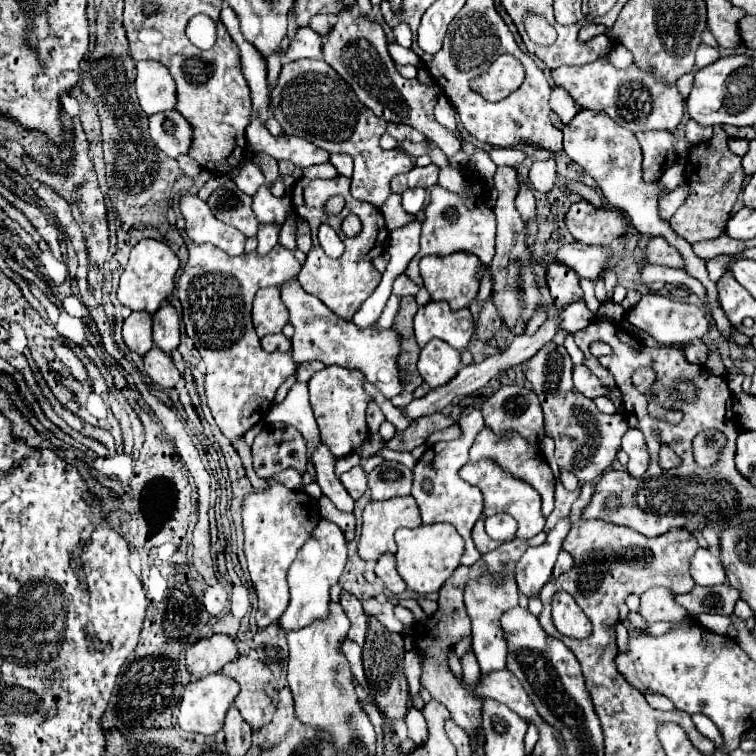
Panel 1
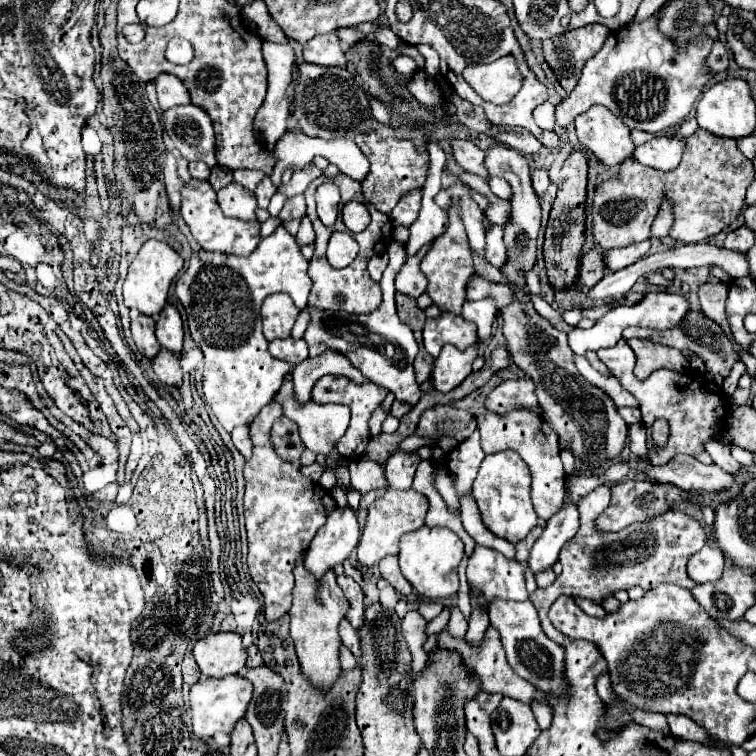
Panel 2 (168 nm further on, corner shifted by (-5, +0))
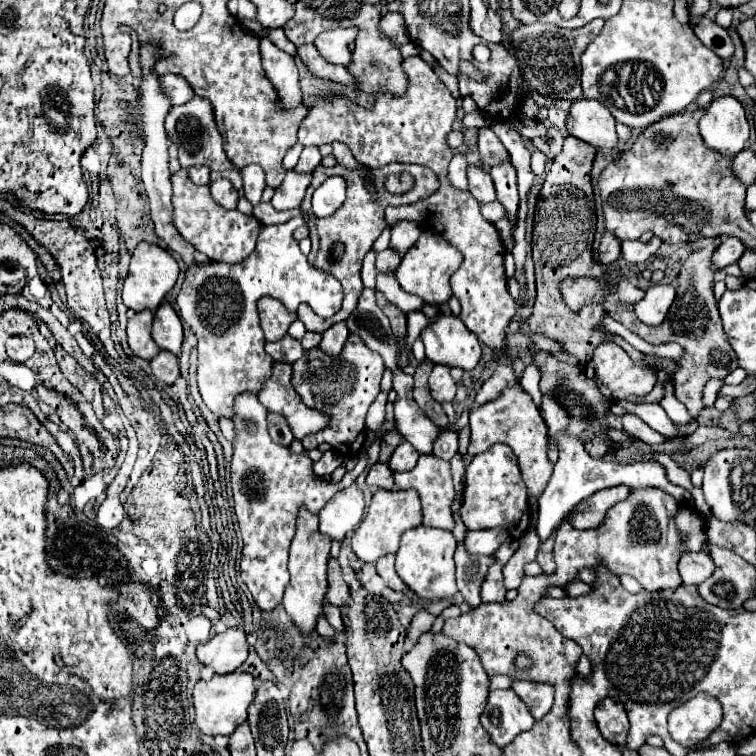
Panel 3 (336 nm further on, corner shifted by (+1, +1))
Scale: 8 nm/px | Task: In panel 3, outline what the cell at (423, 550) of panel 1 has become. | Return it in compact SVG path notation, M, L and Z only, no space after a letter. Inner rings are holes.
M417 527L409 529L401 537L401 547L397 551L397 573L405 581L405 585L415 591L419 597L425 599L451 599L457 593L455 583L455 553L457 541L451 531L431 529L431 527Z

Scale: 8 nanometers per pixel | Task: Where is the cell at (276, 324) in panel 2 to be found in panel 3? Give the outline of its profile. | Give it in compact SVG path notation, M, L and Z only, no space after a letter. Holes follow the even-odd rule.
M261 297L257 301L257 309L259 309L261 329L267 341L279 341L281 337L285 337L289 325L297 319L293 311L289 311L279 299L273 297Z

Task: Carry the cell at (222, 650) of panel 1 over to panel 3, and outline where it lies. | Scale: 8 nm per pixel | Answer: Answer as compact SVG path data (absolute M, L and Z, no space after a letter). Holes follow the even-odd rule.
M231 627L225 633L217 633L211 641L197 647L197 657L203 665L215 669L215 673L233 673L247 659L245 631Z

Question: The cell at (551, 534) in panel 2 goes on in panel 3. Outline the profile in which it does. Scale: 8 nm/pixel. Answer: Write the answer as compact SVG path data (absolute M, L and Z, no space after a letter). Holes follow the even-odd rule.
M543 395L543 401L541 401L541 411L543 411L543 419L549 427L549 435L551 437L557 437L557 447L559 447L559 459L555 463L555 469L553 469L553 475L543 491L543 495L539 497L539 515L537 515L537 523L535 523L535 529L541 537L541 541L545 541L553 529L567 517L569 511L575 509L577 503L581 503L583 499L587 499L589 495L593 495L595 491L599 489L605 489L605 487L615 487L615 485L627 485L627 487L659 487L667 493L671 493L679 503L693 503L693 497L689 491L685 491L683 487L677 487L677 485L671 485L669 479L665 477L665 467L651 459L651 461L643 461L643 463L617 463L617 461L605 461L605 459L593 459L585 447L583 447L583 441L575 435L569 435L567 433L567 425L571 421L571 415L561 407L561 403L557 403L557 399L549 397L549 395Z

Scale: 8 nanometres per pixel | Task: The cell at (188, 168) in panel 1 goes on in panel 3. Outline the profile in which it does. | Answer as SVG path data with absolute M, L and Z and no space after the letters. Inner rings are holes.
M191 167L189 169L189 179L195 183L195 185L209 185L209 167Z

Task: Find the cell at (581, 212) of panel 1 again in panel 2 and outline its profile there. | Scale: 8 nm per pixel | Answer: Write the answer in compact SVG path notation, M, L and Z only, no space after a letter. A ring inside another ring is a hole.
M697 128L697 132L687 140L683 160L675 170L661 172L661 170L649 168L649 166L643 166L639 162L627 160L619 168L619 176L615 180L629 180L629 190L617 182L603 182L601 186L597 186L595 196L593 196L593 214L591 214L593 216L593 238L603 250L617 248L617 246L629 246L629 244L647 240L651 234L653 218L661 204L661 196L667 196L675 204L675 224L673 224L669 236L673 240L681 240L683 244L703 242L715 234L719 234L725 226L729 226L737 218L737 214L741 212L741 208L745 204L745 190L747 190L749 182L753 180L753 174L755 174L755 170L753 170L751 160L747 160L739 152L735 140L723 140L721 136L711 136L711 132L703 132L703 128Z

